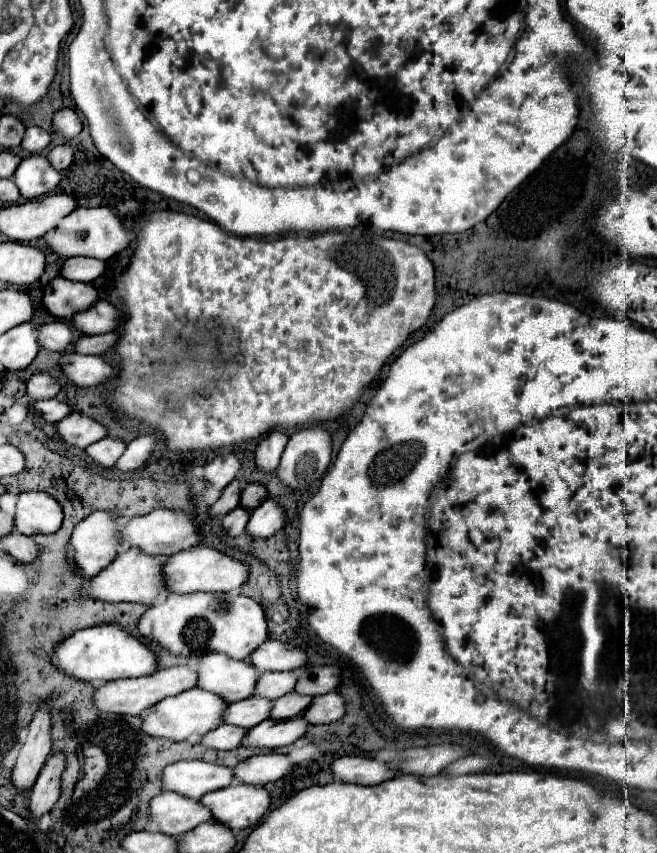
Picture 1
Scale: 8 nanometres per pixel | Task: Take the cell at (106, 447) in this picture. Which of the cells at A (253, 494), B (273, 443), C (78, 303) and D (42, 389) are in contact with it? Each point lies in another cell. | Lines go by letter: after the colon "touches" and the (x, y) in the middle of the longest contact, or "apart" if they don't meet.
A: apart
B: apart
C: apart
D: apart

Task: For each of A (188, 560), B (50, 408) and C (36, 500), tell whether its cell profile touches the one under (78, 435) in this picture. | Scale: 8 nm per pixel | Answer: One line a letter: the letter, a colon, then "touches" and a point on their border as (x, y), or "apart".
A: apart
B: touches (63, 417)
C: apart

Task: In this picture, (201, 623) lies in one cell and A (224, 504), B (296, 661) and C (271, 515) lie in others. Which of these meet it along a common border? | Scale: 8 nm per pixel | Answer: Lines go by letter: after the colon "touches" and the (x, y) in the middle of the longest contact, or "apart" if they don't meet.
A: apart
B: touches (255, 649)
C: apart

